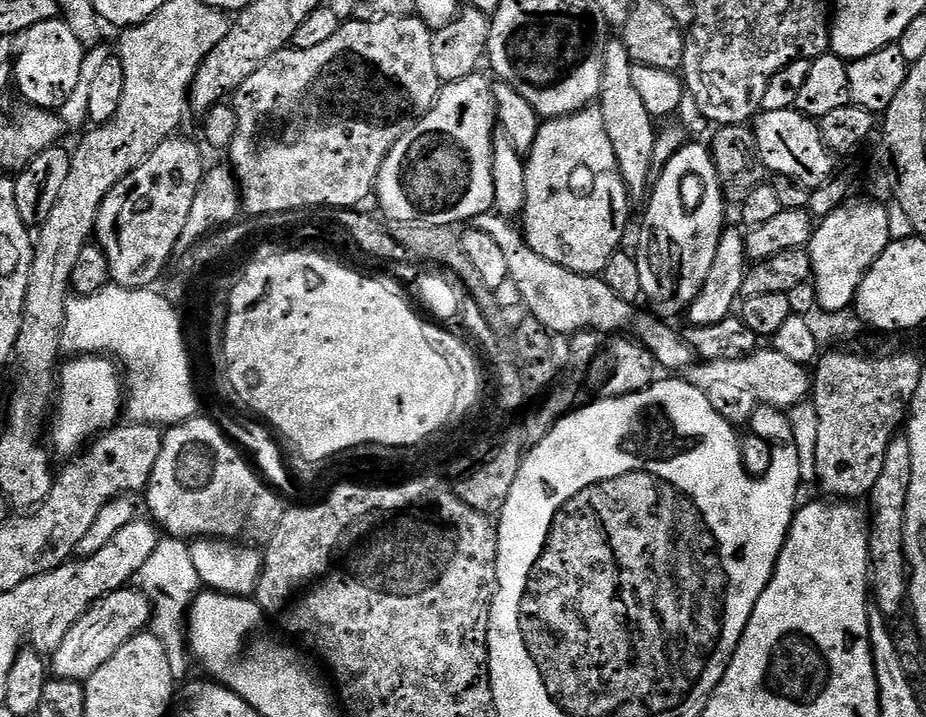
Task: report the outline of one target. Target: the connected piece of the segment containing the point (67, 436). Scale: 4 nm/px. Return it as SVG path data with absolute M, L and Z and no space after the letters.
M77 355L69 359L58 372L58 395L54 400L54 411L50 416L50 448L57 457L71 458L81 451L101 432L107 432L121 419L122 405L126 400L126 388L122 383L122 372L111 359L103 355Z

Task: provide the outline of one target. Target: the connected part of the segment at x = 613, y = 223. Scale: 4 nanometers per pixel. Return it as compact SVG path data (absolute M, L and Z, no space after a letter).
M589 106L569 116L554 116L545 119L540 125L538 136L534 138L534 146L527 154L524 169L526 170L526 202L522 213L522 221L524 220L522 231L530 250L534 250L534 254L542 254L542 258L547 258L548 261L558 266L566 266L566 270L574 270L574 274L600 276L606 262L610 262L610 258L623 245L620 243L623 242L624 231L628 228L630 197L622 174L618 170L618 158L614 158L614 146L610 146L610 134L606 134L606 122L602 122L602 110L599 106Z

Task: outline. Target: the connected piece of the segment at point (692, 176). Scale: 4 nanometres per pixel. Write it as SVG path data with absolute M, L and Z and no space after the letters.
M685 143L666 164L659 169L647 197L648 209L644 212L644 245L635 253L638 271L642 273L644 296L686 296L693 298L699 294L706 282L718 248L719 236L726 227L724 208L726 201L720 188L720 179L711 151L700 144Z

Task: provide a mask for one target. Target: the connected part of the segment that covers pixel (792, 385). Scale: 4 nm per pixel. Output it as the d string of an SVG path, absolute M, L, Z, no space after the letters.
M771 346L761 347L746 358L734 358L734 362L697 362L688 369L686 379L690 386L702 390L710 406L714 406L714 410L718 410L718 414L733 426L740 426L743 420L751 421L757 408L767 406L787 410L805 403L813 381L805 365L778 354Z

